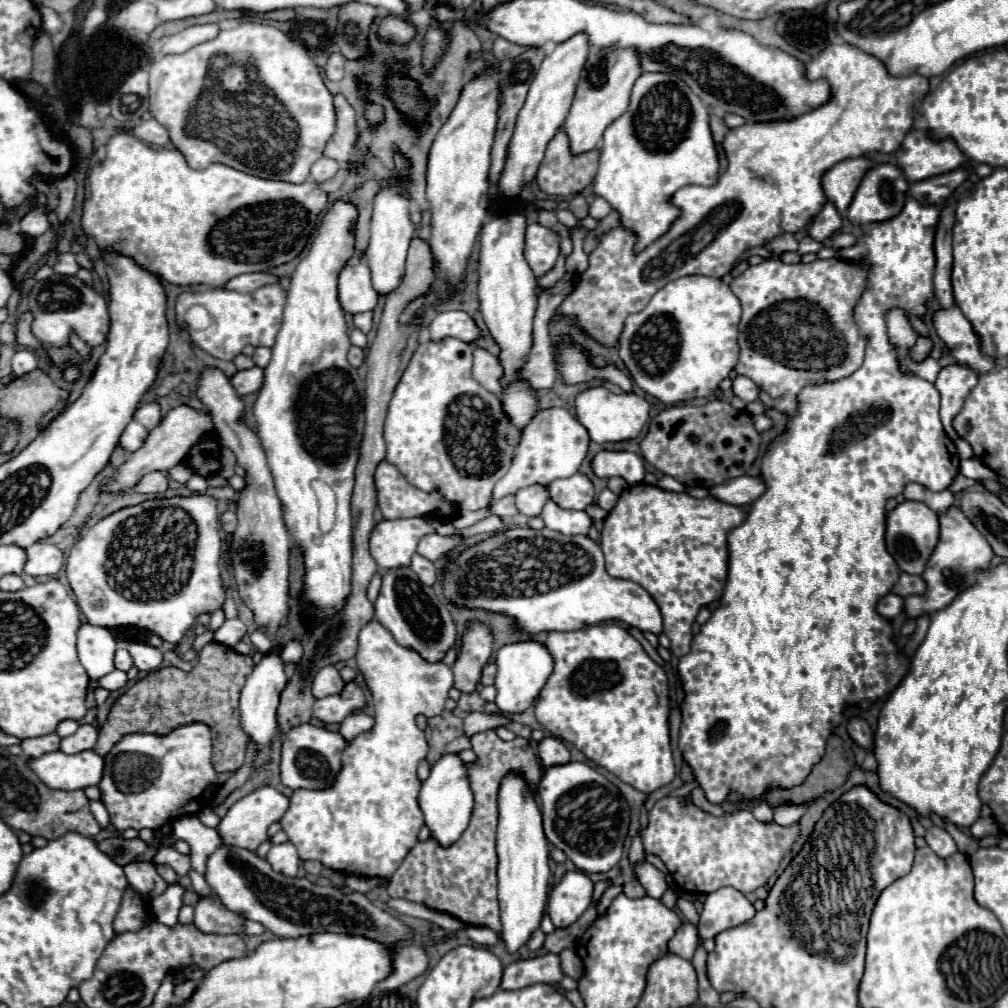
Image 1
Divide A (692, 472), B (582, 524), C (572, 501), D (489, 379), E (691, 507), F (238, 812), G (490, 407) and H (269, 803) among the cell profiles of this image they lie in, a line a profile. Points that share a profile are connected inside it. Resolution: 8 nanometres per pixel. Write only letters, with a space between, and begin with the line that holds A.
A
B
C
D
E
F H
G

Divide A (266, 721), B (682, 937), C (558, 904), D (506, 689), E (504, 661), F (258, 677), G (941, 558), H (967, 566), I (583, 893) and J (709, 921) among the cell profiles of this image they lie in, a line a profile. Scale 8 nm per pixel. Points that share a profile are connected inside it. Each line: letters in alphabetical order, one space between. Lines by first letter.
A F
B
C I
D E
G H
J

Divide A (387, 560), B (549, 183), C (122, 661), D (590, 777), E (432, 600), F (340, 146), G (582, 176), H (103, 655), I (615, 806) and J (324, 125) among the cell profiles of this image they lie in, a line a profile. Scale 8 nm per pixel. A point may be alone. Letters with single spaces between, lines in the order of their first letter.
A
B G
C
D I
E
F
H
J

